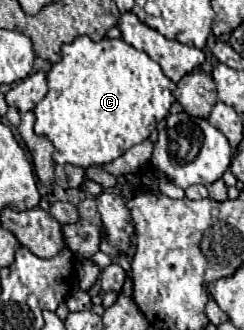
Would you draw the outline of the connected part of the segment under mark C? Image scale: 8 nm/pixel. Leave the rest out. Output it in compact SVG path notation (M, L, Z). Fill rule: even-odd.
M80 36L62 46L62 60L48 72L48 94L34 108L34 132L52 140L56 148L56 164L72 164L80 168L88 168L90 164L104 166L126 154L132 146L140 144L152 134L152 130L156 130L156 124L168 116L168 110L174 104L174 88L176 84L166 78L162 68L146 52L132 48L124 40L104 38L94 42L88 36Z

